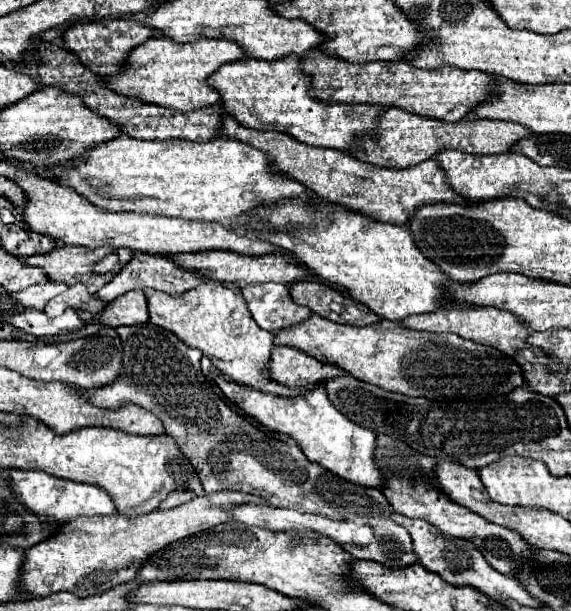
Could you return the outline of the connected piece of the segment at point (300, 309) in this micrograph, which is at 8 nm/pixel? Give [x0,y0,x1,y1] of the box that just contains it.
[241,282,311,332]

